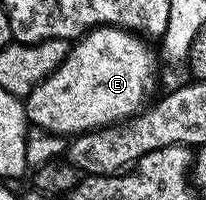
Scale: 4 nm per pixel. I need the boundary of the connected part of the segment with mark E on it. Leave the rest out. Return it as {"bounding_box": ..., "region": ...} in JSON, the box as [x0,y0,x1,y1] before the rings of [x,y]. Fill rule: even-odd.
{"bounding_box":[25,28,152,136],"region":[[[92,28],[73,43],[59,67],[25,97],[29,123],[52,134],[77,136],[121,123],[140,112],[152,78],[152,56],[146,44],[143,37],[125,28]]]}

